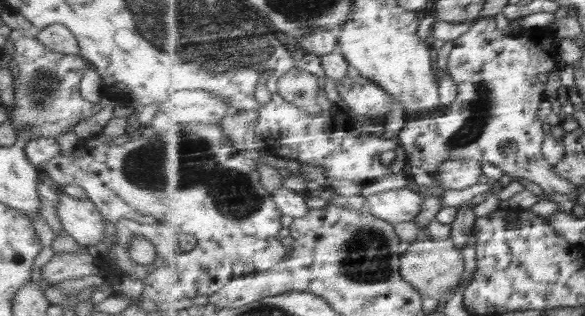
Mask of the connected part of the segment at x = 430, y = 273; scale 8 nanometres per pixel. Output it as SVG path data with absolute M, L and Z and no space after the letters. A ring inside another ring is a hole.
M423 237L408 243L402 256L402 275L404 280L413 283L425 297L437 300L445 298L447 294L461 283L465 274L465 258L453 239L431 239Z

